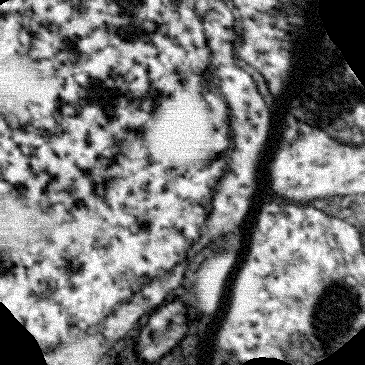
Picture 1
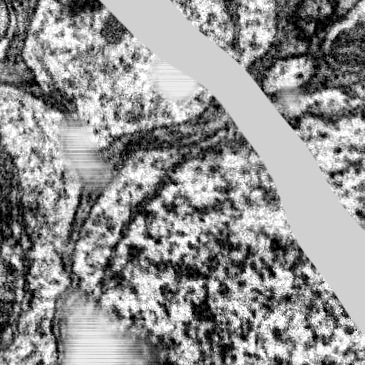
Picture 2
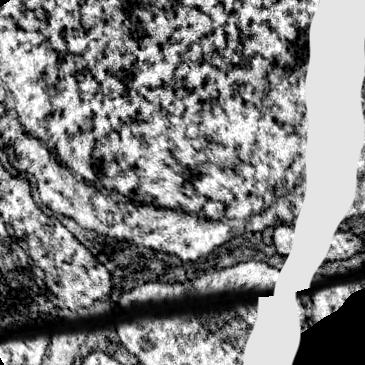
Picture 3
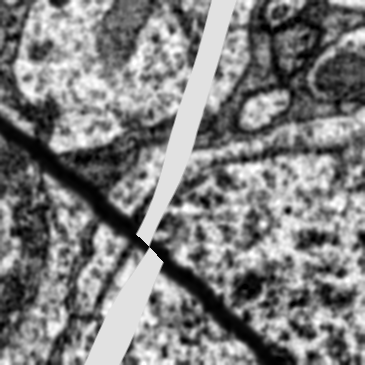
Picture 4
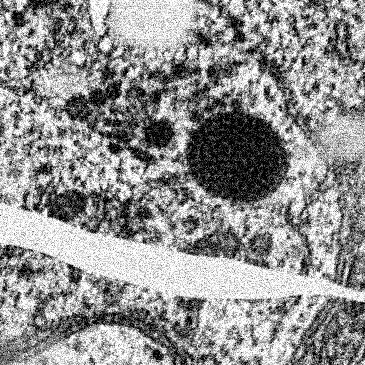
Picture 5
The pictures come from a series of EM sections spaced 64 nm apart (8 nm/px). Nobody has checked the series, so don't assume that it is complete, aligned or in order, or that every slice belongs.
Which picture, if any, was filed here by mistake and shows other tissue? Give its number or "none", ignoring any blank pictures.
5

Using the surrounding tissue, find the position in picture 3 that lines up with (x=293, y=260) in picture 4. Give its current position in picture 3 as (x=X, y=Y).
(x=228, y=87)

